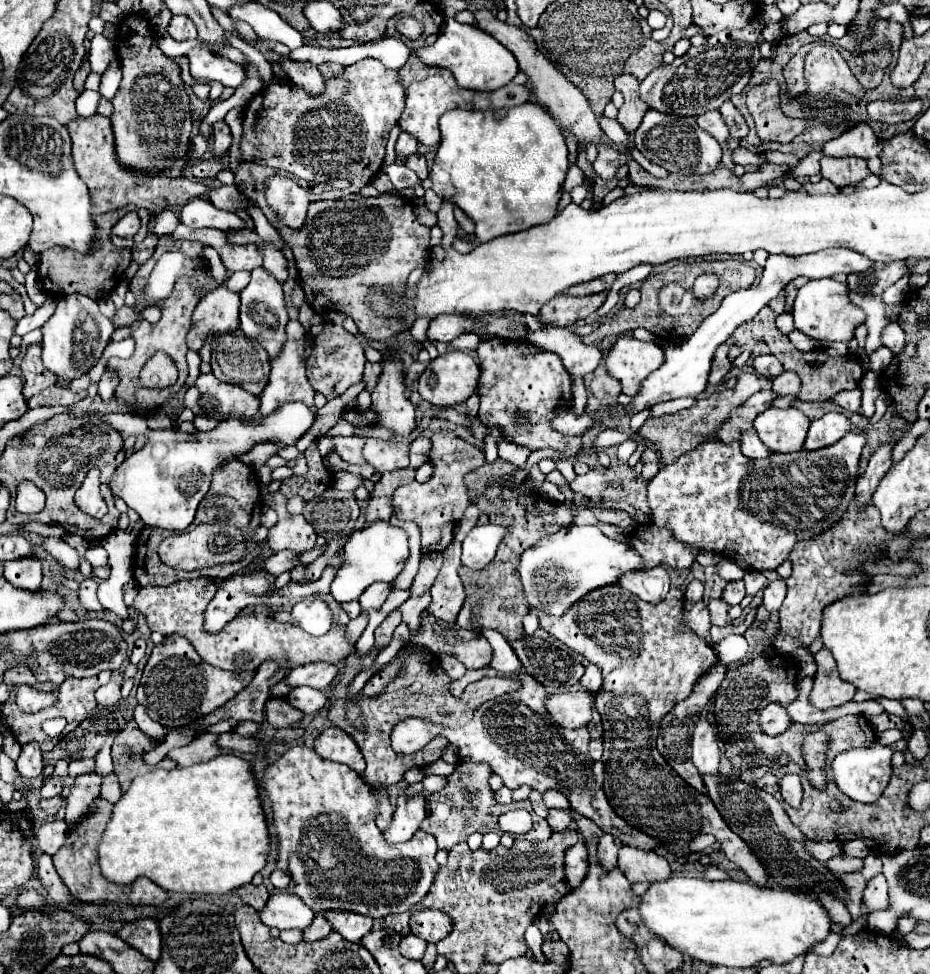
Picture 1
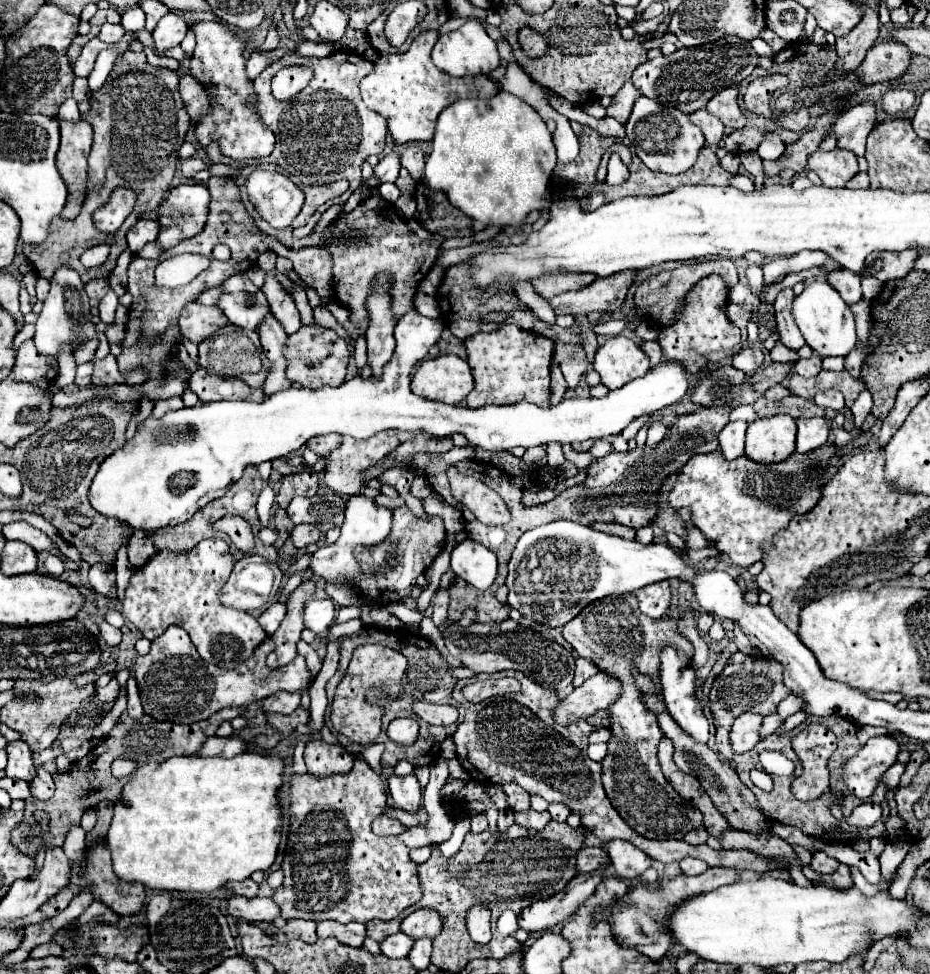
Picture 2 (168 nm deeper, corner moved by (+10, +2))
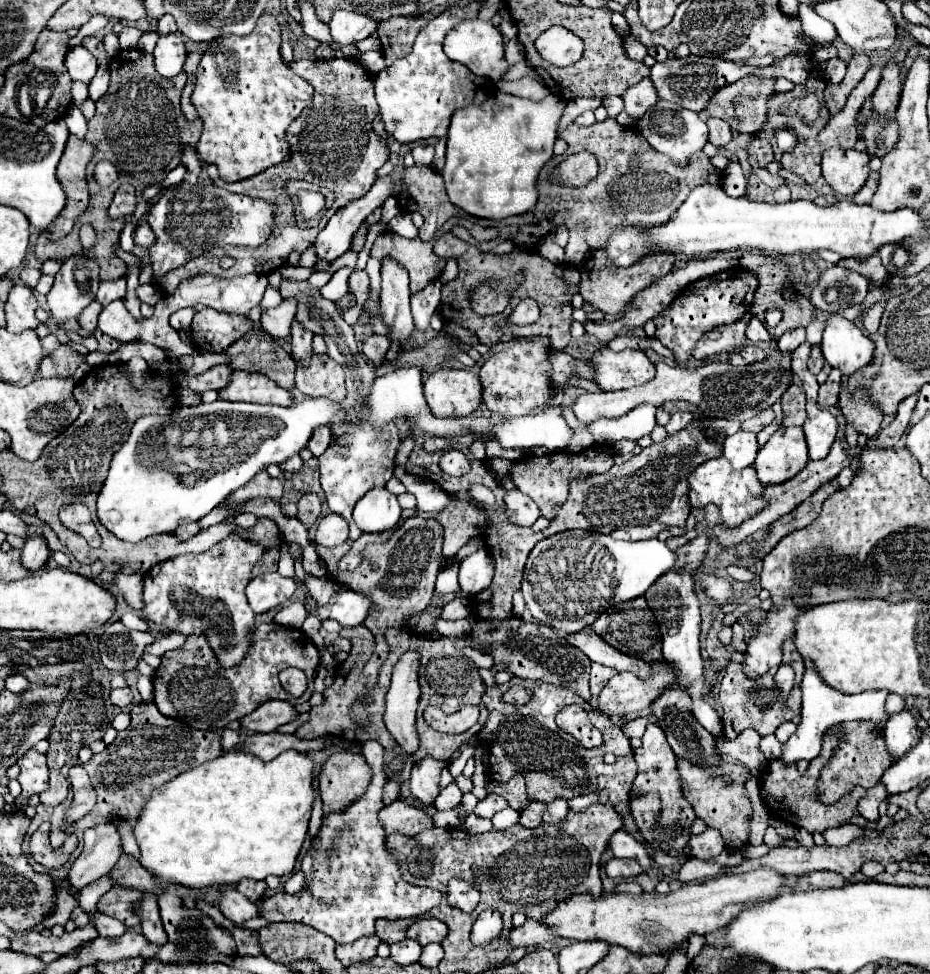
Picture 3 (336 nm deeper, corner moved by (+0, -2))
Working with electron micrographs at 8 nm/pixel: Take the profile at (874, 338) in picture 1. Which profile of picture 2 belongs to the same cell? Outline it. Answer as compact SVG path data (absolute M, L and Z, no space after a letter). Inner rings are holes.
M833 270L827 276L827 282L841 294L847 304L853 304L861 298L861 278L849 270Z

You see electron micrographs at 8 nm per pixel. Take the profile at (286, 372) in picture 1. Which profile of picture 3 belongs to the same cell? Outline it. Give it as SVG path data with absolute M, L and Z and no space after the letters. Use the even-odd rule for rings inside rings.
M287 298L277 308L263 310L263 314L261 314L263 330L271 338L275 338L279 342L285 342L287 336L289 336L289 330L291 330L291 320L295 316L297 304L299 304L299 298Z

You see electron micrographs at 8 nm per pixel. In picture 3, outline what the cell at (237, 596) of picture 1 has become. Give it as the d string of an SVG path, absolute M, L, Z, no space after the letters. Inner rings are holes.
M267 572L255 576L247 584L247 602L255 614L263 614L271 608L283 606L295 592L295 580L283 578L279 572Z

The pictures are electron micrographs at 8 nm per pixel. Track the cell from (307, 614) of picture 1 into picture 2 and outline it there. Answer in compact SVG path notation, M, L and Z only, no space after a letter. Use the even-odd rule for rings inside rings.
M313 598L305 604L305 626L315 634L325 634L333 624L335 602L331 598Z

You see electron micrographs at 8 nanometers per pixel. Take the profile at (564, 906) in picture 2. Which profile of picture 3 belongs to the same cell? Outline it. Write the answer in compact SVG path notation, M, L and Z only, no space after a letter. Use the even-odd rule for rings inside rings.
M527 918L527 922L519 928L511 930L511 944L515 948L519 946L535 946L535 944L543 944L547 940L555 938L555 930L551 926L547 926L545 922Z

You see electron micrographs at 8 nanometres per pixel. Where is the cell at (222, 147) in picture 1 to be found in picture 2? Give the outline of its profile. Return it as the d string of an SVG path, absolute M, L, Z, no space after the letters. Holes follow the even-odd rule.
M183 74L179 78L177 88L179 88L179 94L185 104L187 114L191 116L193 122L197 122L199 116L209 110L209 98L207 98L205 90L199 86L199 82L195 82L193 76L187 76L187 74Z

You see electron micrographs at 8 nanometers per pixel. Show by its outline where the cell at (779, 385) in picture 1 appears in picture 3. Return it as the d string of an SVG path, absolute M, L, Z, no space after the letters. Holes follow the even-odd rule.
M791 384L781 396L783 402L783 426L801 426L805 420L805 392L801 386Z

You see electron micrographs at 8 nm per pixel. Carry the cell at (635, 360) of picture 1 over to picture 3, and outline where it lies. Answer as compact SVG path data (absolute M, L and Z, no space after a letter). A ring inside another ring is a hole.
M603 348L591 356L591 362L597 372L595 382L605 392L641 386L655 378L655 366L643 350L627 348L613 352L611 348Z

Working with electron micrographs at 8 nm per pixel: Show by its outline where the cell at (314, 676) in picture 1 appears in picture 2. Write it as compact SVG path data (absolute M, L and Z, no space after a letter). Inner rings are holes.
M169 626L169 630L161 638L155 638L155 642L151 644L151 652L147 656L137 656L135 660L135 678L139 684L143 710L157 720L193 724L199 720L207 720L211 714L223 708L245 708L281 690L299 692L307 688L307 684L311 682L311 674L307 670L305 658L297 654L297 658L287 664L287 668L271 670L265 664L265 658L269 652L273 652L273 648L275 644L267 638L263 644L259 644L259 648L245 664L233 670L223 670L219 666L207 664L197 654L185 630Z

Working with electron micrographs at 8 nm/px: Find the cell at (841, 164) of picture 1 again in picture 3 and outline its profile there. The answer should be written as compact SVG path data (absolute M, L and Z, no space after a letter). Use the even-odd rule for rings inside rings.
M831 148L823 152L823 178L839 196L853 196L869 176L869 154L861 150Z

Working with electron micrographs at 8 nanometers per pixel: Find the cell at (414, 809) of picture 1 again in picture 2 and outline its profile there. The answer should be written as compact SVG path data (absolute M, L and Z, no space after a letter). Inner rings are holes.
M415 774L409 776L389 776L389 792L393 796L393 806L407 810L407 812L417 812L421 806L421 786L415 778Z

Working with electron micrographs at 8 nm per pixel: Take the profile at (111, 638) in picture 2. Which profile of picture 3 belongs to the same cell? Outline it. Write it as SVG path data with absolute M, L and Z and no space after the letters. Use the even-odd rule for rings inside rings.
M113 622L99 640L99 652L105 668L109 670L131 670L137 666L143 648L153 642L149 632L127 630L121 622Z

